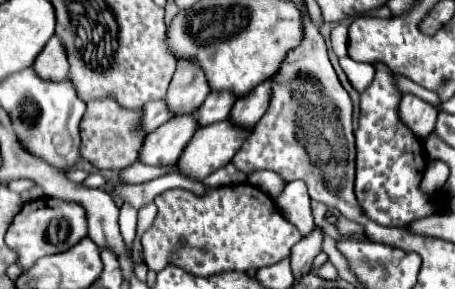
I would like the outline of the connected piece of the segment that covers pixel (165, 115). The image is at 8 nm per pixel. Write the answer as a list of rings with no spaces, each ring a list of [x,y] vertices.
[[[156,100],[156,102],[150,102],[144,106],[144,118],[142,118],[142,126],[152,132],[156,130],[158,126],[162,126],[164,122],[168,122],[172,116],[172,112],[168,110],[166,102],[164,100]]]

